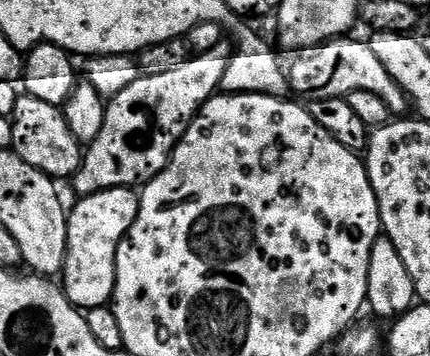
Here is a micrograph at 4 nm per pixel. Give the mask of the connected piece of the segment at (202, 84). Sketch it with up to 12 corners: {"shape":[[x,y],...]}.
{"shape":[[229,44],[109,98],[72,178],[77,196],[160,175]]}

